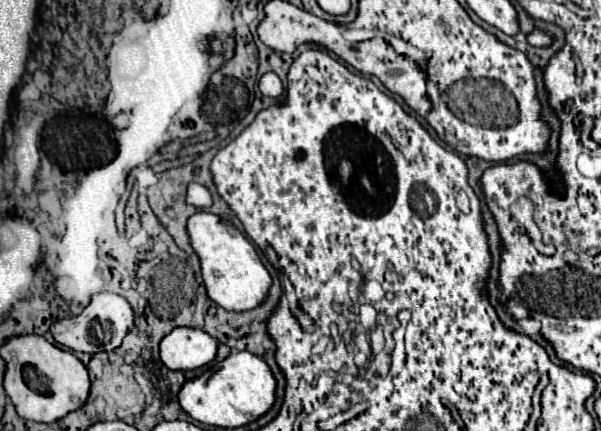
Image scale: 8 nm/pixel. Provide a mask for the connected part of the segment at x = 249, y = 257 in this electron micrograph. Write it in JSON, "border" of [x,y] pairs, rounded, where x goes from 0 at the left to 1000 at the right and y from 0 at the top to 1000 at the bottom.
{"border":[[[328,490],[314,503],[311,536],[318,550],[318,568],[334,601],[334,633],[344,666],[348,689],[378,722],[414,722],[431,712],[451,666],[451,638],[434,610],[424,573],[408,555],[408,545],[381,513],[348,494]]]}

